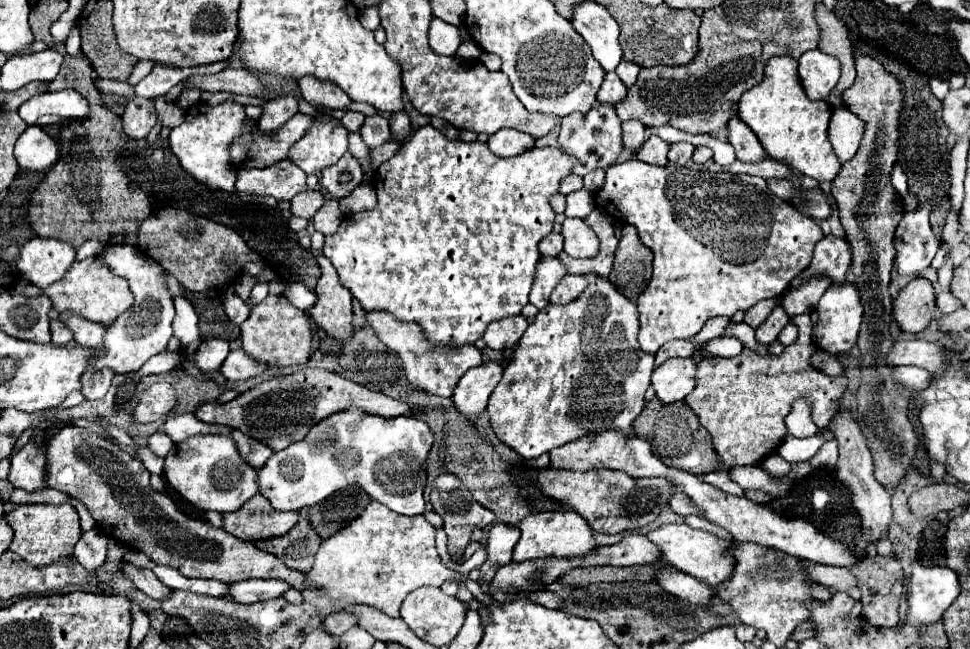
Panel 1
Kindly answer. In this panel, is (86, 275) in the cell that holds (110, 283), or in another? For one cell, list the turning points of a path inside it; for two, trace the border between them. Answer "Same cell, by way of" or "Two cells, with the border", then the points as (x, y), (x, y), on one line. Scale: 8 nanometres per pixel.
Same cell, by way of (96, 283)

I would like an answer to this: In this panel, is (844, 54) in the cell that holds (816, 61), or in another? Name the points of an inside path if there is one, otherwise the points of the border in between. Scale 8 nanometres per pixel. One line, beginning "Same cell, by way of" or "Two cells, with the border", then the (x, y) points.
Two cells, with the border (818, 49), (829, 56), (834, 56), (840, 64), (840, 78), (828, 101)

